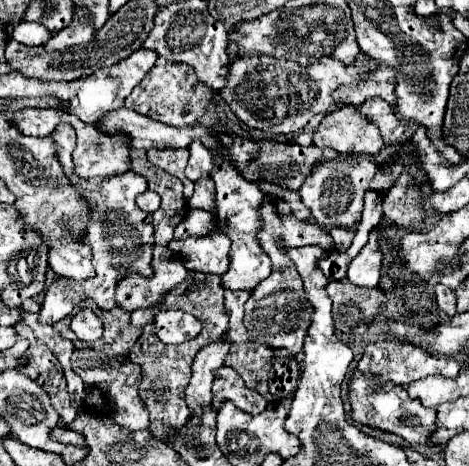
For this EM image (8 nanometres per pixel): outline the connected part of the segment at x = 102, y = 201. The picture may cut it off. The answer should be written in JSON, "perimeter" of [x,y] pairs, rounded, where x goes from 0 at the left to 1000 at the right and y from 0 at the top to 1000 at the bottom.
{"perimeter":[[[128,264],[119,281],[111,285],[111,298],[124,311],[124,341],[136,358],[136,371],[149,380],[154,397],[171,410],[171,418],[196,440],[196,470],[188,483],[188,500],[175,509],[175,521],[196,530],[196,564],[205,577],[205,594],[188,603],[154,603],[141,594],[119,599],[98,629],[98,642],[90,650],[85,667],[85,693],[115,697],[119,689],[136,685],[141,676],[158,672],[171,646],[179,642],[200,642],[213,663],[243,663],[247,659],[247,607],[277,590],[277,586],[299,586],[307,594],[324,590],[324,530],[328,530],[328,487],[320,479],[320,457],[307,457],[303,448],[290,444],[290,423],[316,406],[311,384],[303,376],[290,376],[286,367],[269,367],[260,376],[235,376],[235,380],[209,380],[209,384],[175,384],[158,376],[158,350],[154,350],[154,324],[162,307],[158,273],[145,264]]]}

